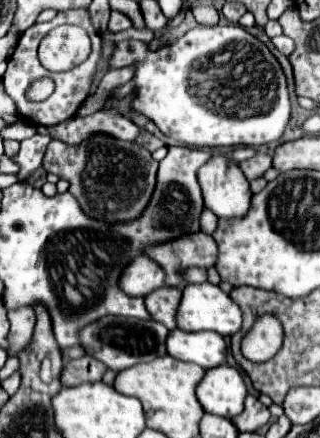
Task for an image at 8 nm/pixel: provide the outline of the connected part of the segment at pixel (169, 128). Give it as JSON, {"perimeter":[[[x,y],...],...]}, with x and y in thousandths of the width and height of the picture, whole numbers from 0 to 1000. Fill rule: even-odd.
{"perimeter":[[[616,57],[559,84],[541,103],[459,116],[447,94],[372,94],[359,98],[341,158],[378,158],[422,148],[416,199],[428,203],[409,249],[472,272],[497,299],[566,331],[597,336],[734,336],[734,331],[834,331],[866,322],[903,276],[909,235],[897,217],[897,185],[878,148],[847,116],[753,57]]]}

